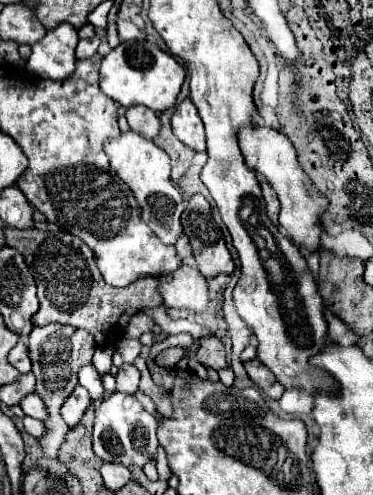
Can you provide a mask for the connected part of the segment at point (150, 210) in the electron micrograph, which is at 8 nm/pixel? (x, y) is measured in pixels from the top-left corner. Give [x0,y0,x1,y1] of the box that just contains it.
[104,129,184,245]

